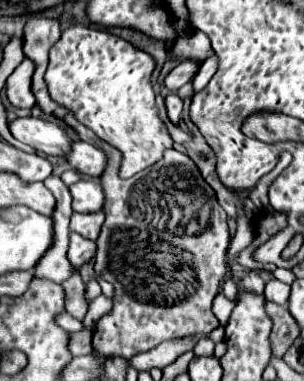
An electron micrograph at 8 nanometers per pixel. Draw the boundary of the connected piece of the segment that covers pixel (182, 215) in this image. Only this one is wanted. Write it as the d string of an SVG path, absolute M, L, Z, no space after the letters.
M32 16L24 24L24 54L36 64L32 92L38 106L44 114L54 114L56 118L64 120L84 142L94 144L108 156L108 164L100 176L106 196L102 208L106 220L96 242L98 252L94 268L100 278L114 286L114 306L98 320L92 346L106 358L132 358L134 354L146 352L164 340L212 332L218 328L218 320L212 314L212 300L220 292L222 278L234 262L248 270L276 270L274 264L254 262L252 252L278 230L286 228L286 214L276 214L272 210L262 212L254 228L252 244L232 258L228 252L230 234L228 224L224 222L224 210L216 202L210 204L210 198L216 196L210 194L212 190L208 188L208 182L200 176L196 164L186 154L170 148L164 152L160 162L128 180L122 180L118 176L118 150L74 120L70 112L64 112L64 108L58 106L48 94L48 86L44 82L44 72L48 68L48 46L52 46L58 38L58 18Z

